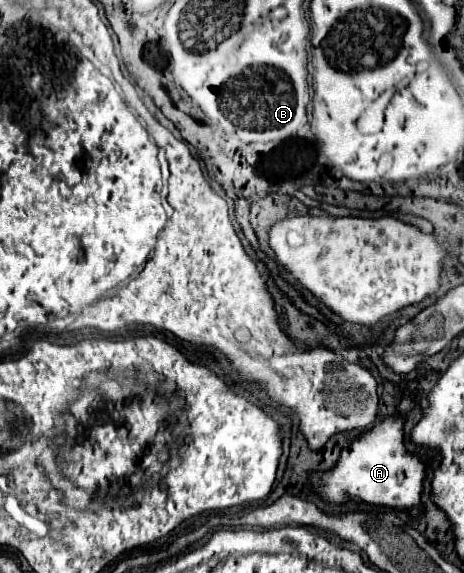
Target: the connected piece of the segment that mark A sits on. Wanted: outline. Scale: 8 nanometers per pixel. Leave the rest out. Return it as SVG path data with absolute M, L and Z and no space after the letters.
M386 418L372 432L364 434L358 442L352 442L340 454L340 460L332 470L310 476L314 490L330 502L364 500L376 506L406 508L412 516L418 516L422 508L420 490L424 480L424 462L404 450L402 424L402 418Z

